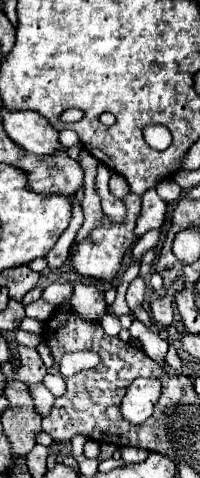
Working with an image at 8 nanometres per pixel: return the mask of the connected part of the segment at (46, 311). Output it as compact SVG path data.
M40 298L38 302L26 304L26 316L28 318L36 318L40 322L47 321L54 314L55 307Z

